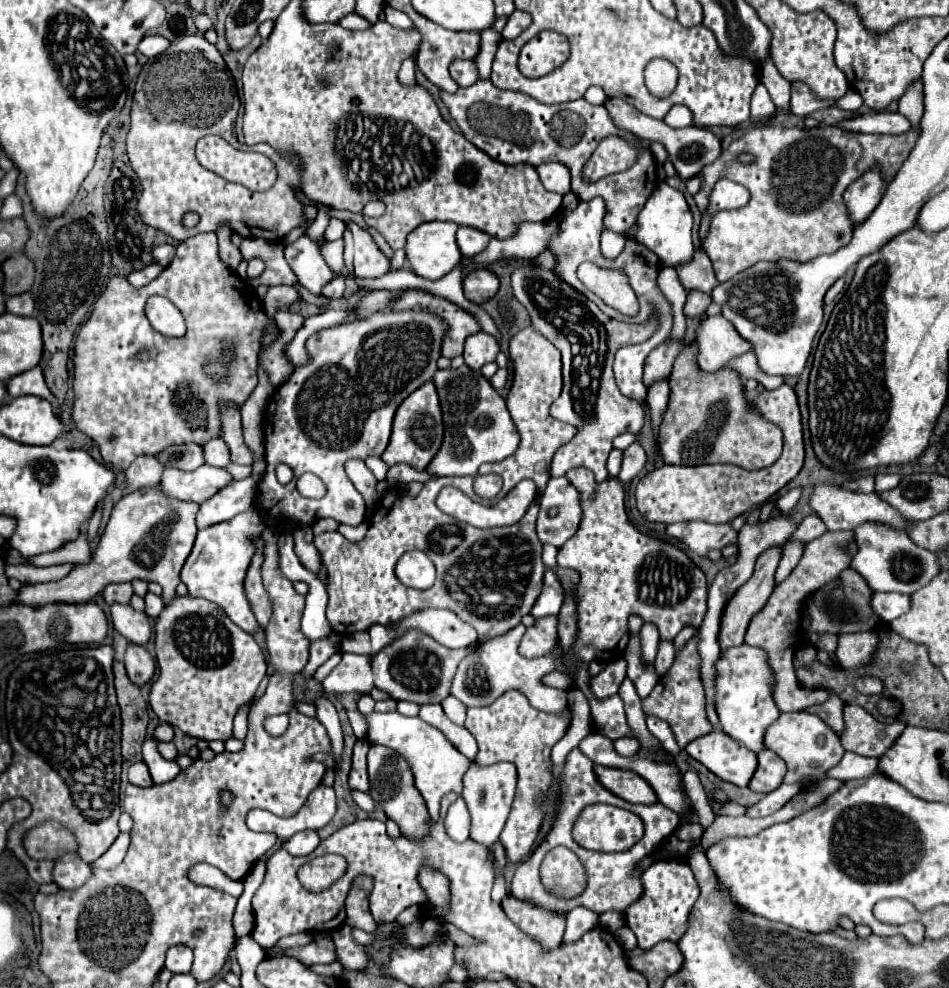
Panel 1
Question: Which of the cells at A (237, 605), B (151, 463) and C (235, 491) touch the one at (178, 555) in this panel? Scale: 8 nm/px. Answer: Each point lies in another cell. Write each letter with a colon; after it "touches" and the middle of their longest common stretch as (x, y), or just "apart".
A: touches (188, 556)
B: touches (142, 488)
C: touches (195, 517)

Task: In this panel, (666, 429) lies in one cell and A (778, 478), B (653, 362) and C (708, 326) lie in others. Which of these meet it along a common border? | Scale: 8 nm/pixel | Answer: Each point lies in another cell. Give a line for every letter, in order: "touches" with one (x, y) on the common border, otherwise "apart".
A: touches (739, 465)
B: touches (674, 359)
C: touches (698, 362)

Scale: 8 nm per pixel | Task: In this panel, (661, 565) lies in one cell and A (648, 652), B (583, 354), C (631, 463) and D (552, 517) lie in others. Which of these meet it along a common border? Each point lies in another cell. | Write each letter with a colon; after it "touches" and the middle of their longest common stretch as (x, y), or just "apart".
A: touches (656, 628)
B: touches (590, 471)
C: touches (621, 480)
D: touches (581, 506)

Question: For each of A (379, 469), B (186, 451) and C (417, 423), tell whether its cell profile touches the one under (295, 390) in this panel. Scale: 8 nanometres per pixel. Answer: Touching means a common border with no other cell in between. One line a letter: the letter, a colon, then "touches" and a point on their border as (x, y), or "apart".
A: touches (372, 455)
B: apart
C: touches (395, 413)

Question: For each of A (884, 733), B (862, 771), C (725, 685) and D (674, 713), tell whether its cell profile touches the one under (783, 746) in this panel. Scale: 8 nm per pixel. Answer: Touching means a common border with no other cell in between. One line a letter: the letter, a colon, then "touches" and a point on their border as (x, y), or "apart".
A: touches (842, 744)
B: touches (836, 764)
C: touches (767, 729)
D: apart

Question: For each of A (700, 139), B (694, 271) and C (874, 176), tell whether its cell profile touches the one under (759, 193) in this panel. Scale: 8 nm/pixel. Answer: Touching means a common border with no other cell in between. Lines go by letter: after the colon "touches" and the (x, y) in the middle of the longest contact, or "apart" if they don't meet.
A: touches (710, 163)
B: touches (711, 264)
C: touches (854, 181)

